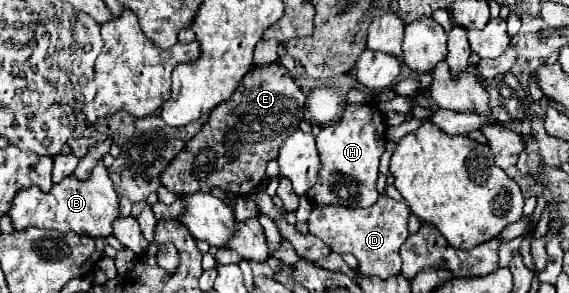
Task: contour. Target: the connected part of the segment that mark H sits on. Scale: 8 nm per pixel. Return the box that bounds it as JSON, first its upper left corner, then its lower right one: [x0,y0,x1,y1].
[305,104,385,208]

